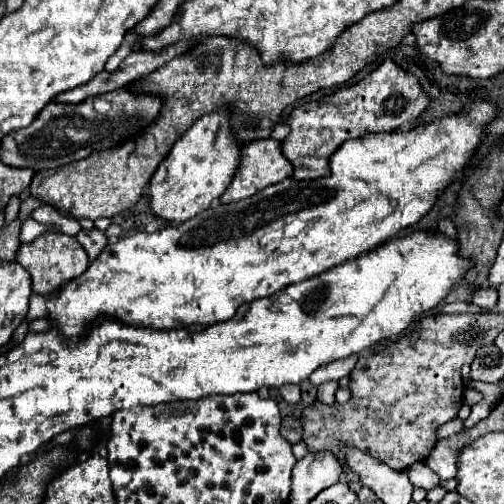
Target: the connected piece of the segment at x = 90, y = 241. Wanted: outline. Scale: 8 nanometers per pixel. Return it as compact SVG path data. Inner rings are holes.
M89 229L89 231L81 231L77 235L77 241L83 245L83 249L89 255L89 261L95 261L95 255L99 255L99 251L105 249L107 245L107 237L103 231L99 229Z

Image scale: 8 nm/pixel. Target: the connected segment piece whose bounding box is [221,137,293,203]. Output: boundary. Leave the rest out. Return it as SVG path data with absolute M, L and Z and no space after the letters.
M257 139L243 147L243 157L239 171L235 173L231 185L221 195L221 203L233 203L255 195L257 191L281 183L291 177L293 165L283 155L281 141L277 139Z

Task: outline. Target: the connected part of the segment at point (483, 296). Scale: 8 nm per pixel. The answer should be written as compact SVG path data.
M481 287L473 293L473 299L471 299L475 305L483 307L483 309L489 309L489 307L495 307L497 303L497 289L493 287Z

